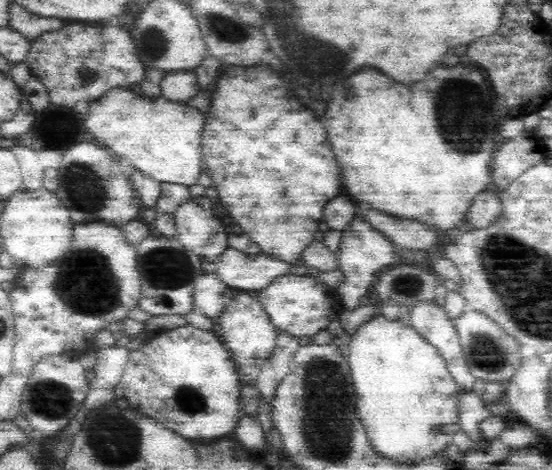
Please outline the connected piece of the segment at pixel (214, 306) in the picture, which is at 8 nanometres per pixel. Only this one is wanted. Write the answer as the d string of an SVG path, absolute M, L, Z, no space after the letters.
M203 272L192 283L191 311L204 314L214 322L228 301L228 297L224 296L226 285L216 277L214 272Z

